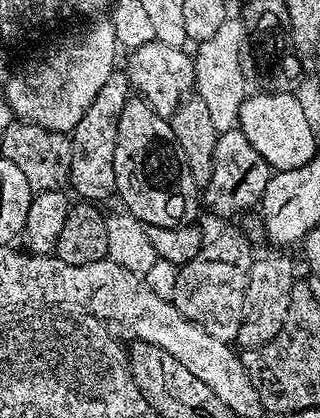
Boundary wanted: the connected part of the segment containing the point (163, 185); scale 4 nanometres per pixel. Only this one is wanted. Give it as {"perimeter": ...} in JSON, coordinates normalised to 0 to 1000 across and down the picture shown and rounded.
{"perimeter":[[[431,232],[400,234],[391,261],[378,261],[378,289],[366,289],[366,328],[353,356],[353,414],[359,416],[359,467],[375,476],[397,512],[428,519],[459,543],[591,541],[613,531],[628,507],[628,452],[591,414],[578,366],[541,328],[541,309],[525,287],[506,285],[453,239]]]}

